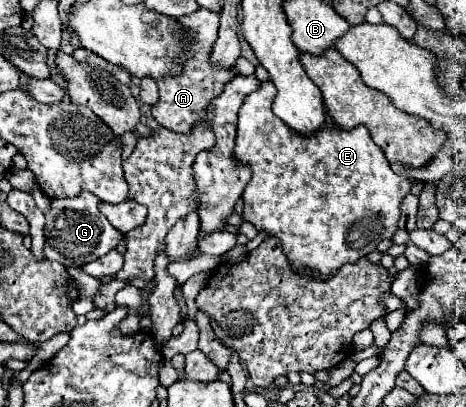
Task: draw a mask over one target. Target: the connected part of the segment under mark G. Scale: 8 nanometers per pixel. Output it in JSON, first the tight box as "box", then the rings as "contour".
{"box":[43,192,123,266],"contour":[[[81,192],[77,198],[57,198],[51,200],[49,212],[45,212],[45,244],[43,244],[43,256],[47,260],[57,260],[63,266],[83,266],[87,262],[93,262],[101,254],[111,252],[119,240],[123,238],[121,232],[113,230],[109,222],[105,222],[105,216],[97,208],[99,198],[87,192]]]}

